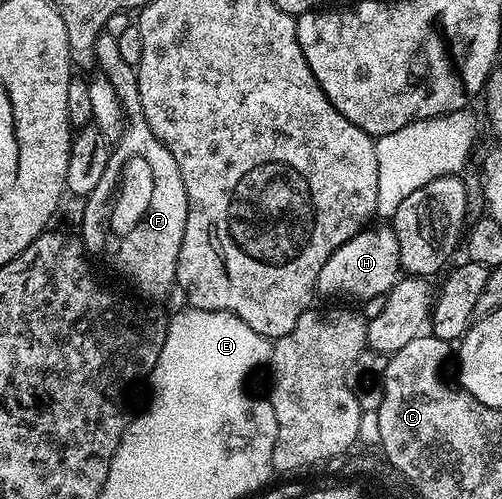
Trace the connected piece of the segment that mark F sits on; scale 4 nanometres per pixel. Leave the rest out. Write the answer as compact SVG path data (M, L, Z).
M103 32L94 47L96 65L111 80L111 86L124 108L126 123L125 131L109 151L107 169L95 192L84 199L85 211L81 214L79 237L94 259L102 258L107 265L114 266L123 277L130 278L135 285L140 286L147 297L161 298L169 289L174 289L177 281L179 248L183 244L183 228L187 228L187 188L183 188L183 176L179 176L179 164L175 164L175 156L171 156L169 149L155 136L143 114L136 67L128 64L120 55L117 38Z

